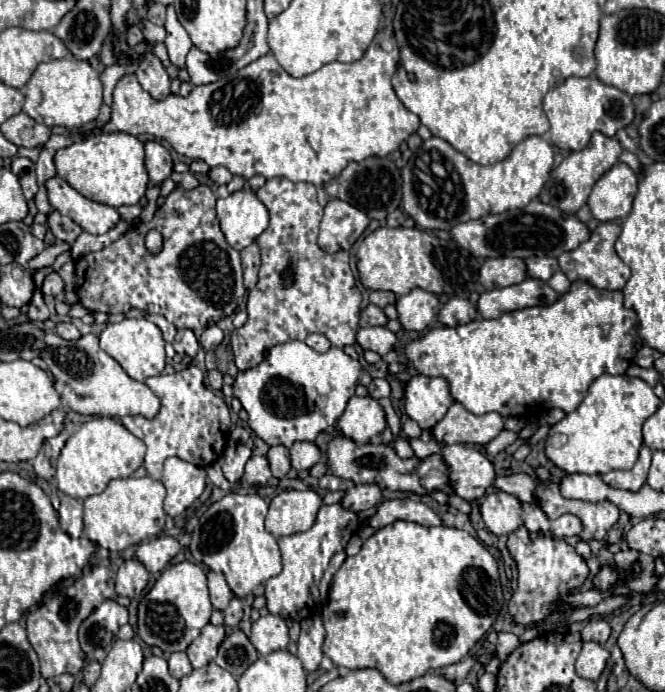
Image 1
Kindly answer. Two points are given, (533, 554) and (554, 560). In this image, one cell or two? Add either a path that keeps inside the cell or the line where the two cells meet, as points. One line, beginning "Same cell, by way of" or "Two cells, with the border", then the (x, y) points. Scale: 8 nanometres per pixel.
Same cell, by way of (538, 555)

